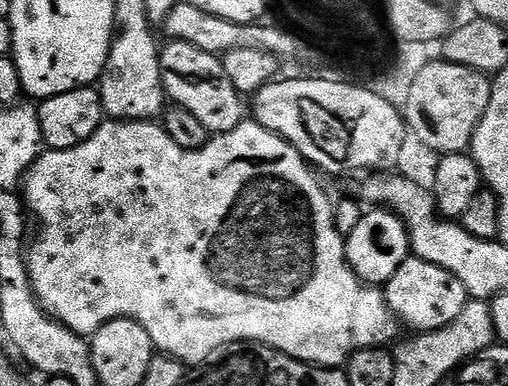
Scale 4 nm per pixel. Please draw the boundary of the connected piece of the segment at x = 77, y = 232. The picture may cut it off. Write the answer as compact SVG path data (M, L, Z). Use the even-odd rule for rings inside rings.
M254 119L241 121L238 127L234 127L234 131L215 134L208 140L206 147L198 151L186 151L178 147L178 143L166 135L163 124L105 120L98 131L94 131L90 139L78 143L78 147L42 152L23 178L22 197L27 212L40 220L40 234L36 242L31 242L26 253L28 278L32 280L34 295L41 310L53 321L61 321L67 329L85 339L91 338L106 323L130 319L143 327L146 335L150 335L153 350L178 359L186 367L203 366L211 358L208 357L211 353L241 343L269 345L271 349L305 361L307 365L321 367L340 367L358 351L391 346L401 336L399 333L402 332L402 326L390 311L383 292L359 281L348 265L344 250L346 237L335 226L334 201L328 198L327 191L320 186L315 175L304 156L289 141L284 141L277 133L271 133Z

